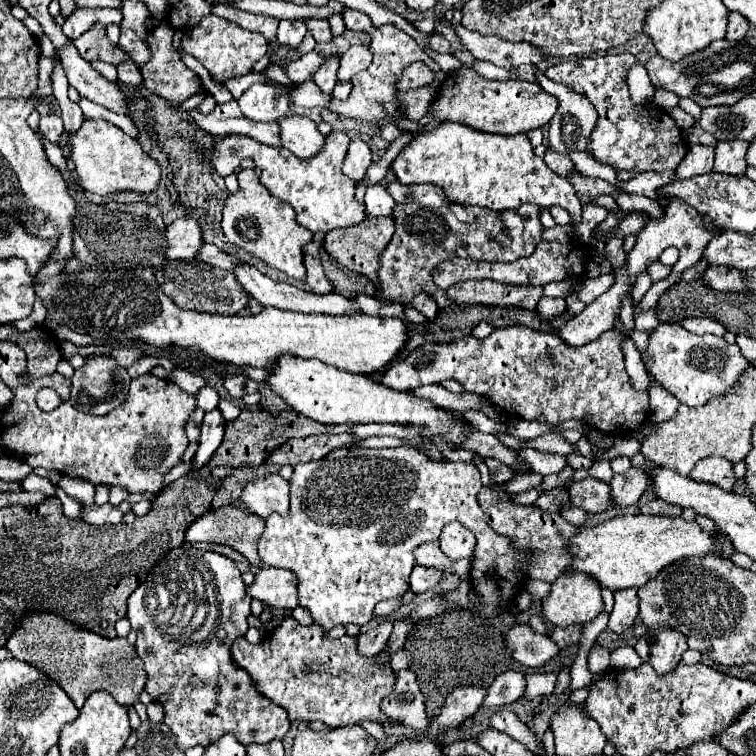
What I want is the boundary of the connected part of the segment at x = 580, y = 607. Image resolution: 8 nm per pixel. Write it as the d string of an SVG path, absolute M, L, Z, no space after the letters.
M564 571L554 583L550 595L542 601L544 617L556 627L588 623L602 611L598 581L580 571Z

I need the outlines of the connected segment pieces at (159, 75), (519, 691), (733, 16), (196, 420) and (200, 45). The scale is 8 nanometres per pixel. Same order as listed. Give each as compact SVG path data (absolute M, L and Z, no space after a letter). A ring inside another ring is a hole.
M156 27L156 29L152 29L148 33L148 43L150 43L150 49L152 49L152 57L142 67L142 73L144 73L144 83L146 83L146 87L152 93L158 93L158 95L166 97L170 103L180 105L184 99L188 99L190 95L194 95L194 93L198 93L198 91L204 89L202 83L200 83L200 79L196 77L196 73L192 69L188 69L180 61L180 55L172 49L172 29L170 27Z
M508 670L501 673L494 683L488 687L486 703L482 707L502 707L506 703L516 701L526 691L524 673Z
M730 13L726 39L728 41L738 41L746 35L746 31L748 31L748 19L744 19L744 15L740 15L740 13Z
M196 409L194 415L192 415L192 419L188 419L188 427L186 427L186 431L190 431L190 441L198 441L198 439L200 439L202 417L204 417L204 411L202 411L202 409Z
M208 15L192 35L182 37L182 49L188 55L196 57L212 73L216 81L224 81L230 77L242 77L250 73L252 65L266 53L266 39L260 33L248 31L228 19L222 19L218 15Z

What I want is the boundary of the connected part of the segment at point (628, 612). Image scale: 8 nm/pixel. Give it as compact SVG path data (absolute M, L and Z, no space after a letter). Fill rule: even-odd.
M620 589L614 591L614 609L610 613L608 627L614 633L624 633L632 627L638 615L638 591L636 589Z

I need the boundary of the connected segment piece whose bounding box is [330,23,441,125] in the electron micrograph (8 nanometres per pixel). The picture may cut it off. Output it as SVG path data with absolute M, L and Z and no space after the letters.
M392 23L380 25L380 27L372 27L370 29L370 51L372 51L372 63L366 71L362 71L360 75L356 75L356 79L352 79L352 93L346 101L336 101L332 99L330 111L362 121L362 123L370 123L370 125L380 125L380 123L396 123L406 117L406 111L398 99L398 89L396 83L400 81L404 69L416 61L424 61L426 65L434 72L441 71L439 65L432 61L418 45L416 41L406 35L402 29L398 29Z

